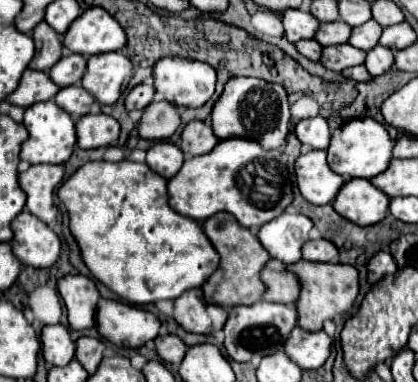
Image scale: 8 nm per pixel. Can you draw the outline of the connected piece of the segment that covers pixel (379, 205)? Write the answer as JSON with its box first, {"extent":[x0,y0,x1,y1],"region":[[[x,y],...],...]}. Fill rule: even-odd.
{"extent":[333,178,389,226],"region":[[[353,178],[345,182],[345,188],[341,188],[333,206],[339,214],[343,214],[343,218],[359,226],[371,226],[387,216],[389,196],[369,180]]]}

